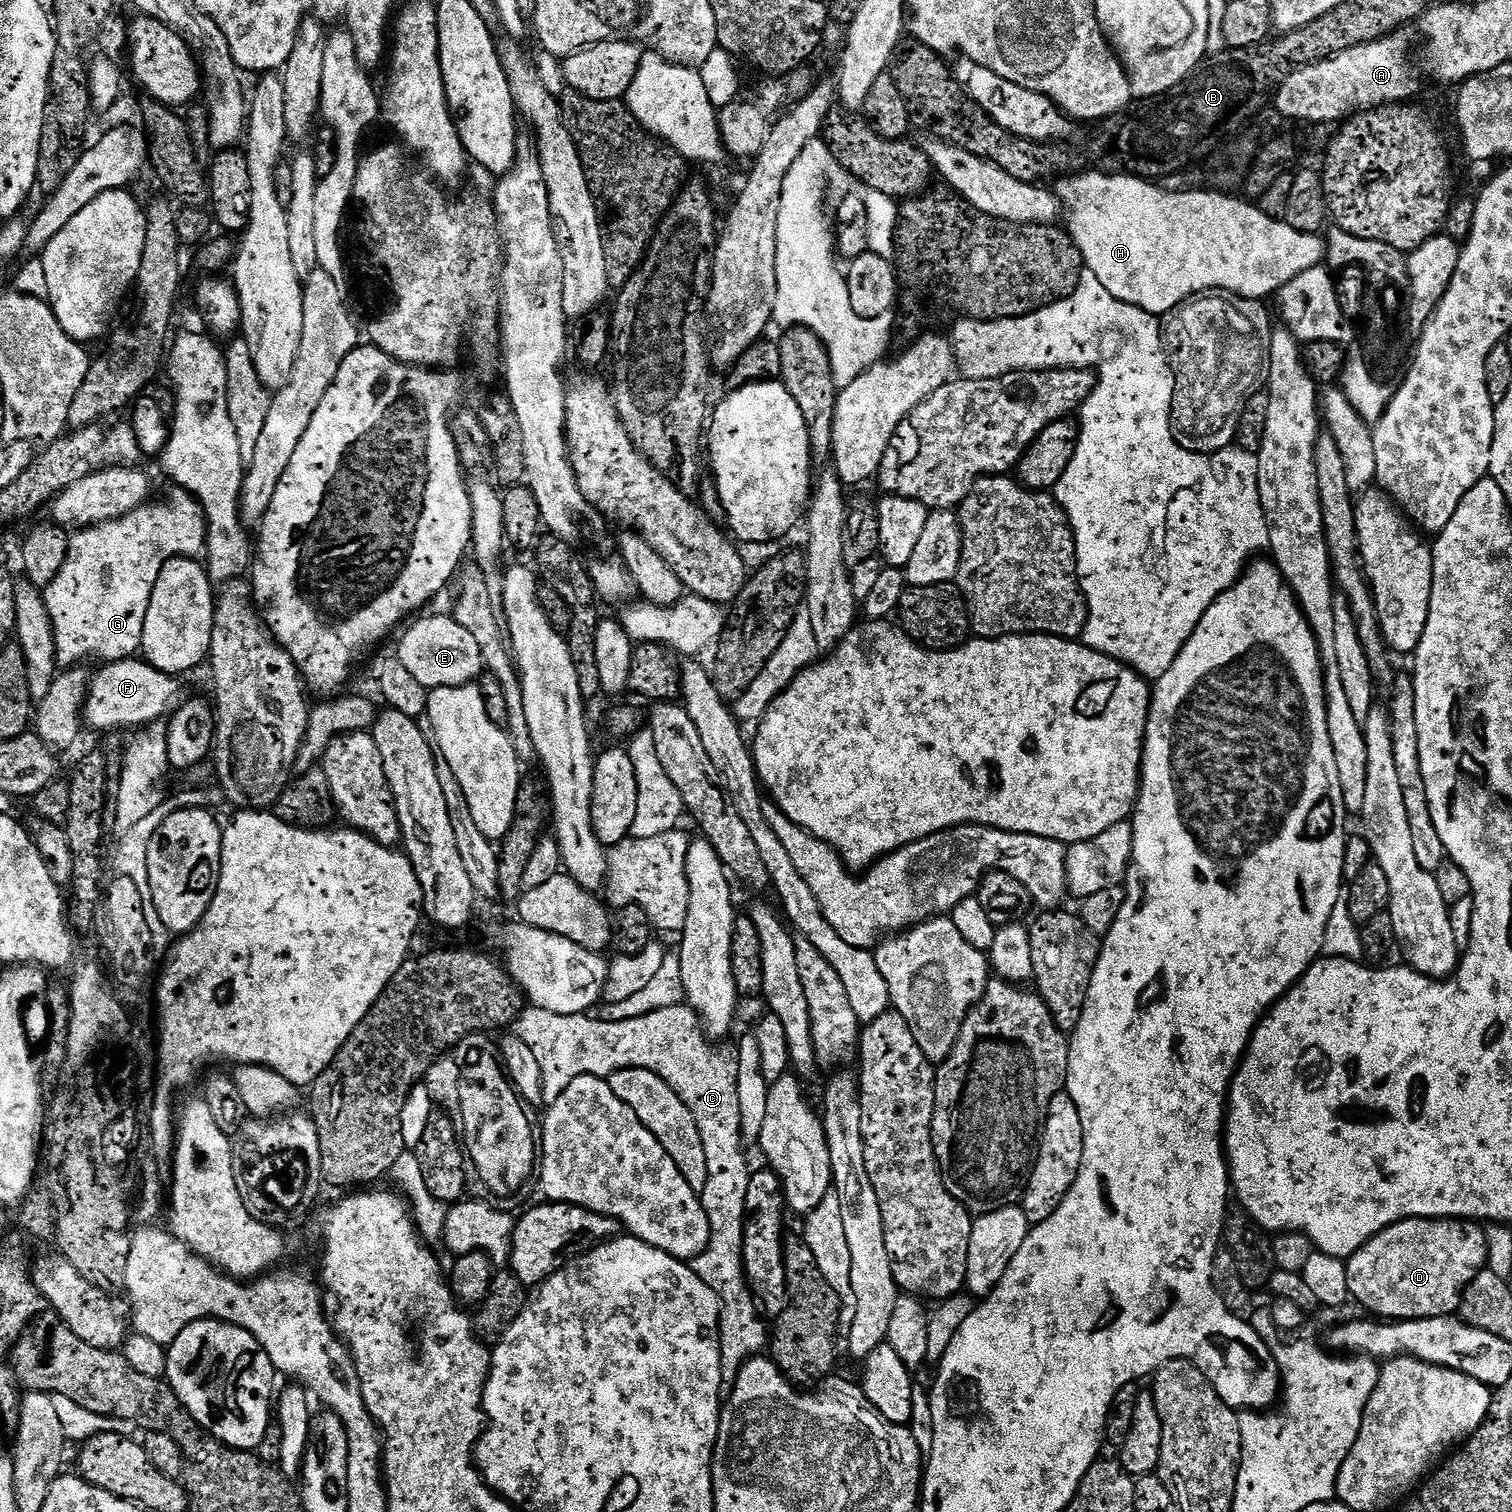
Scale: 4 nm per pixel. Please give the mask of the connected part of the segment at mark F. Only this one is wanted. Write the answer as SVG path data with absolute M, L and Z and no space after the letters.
M143 659L117 660L105 663L101 668L104 669L97 676L95 673L91 677L88 695L84 698L82 716L87 727L89 724L100 732L108 732L111 728L136 730L167 717L181 699L180 684L176 681L179 679L167 672L159 672Z

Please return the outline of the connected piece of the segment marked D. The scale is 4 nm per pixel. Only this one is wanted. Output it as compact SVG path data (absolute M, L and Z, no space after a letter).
M1408 1217L1380 1231L1345 1261L1347 1290L1369 1315L1390 1322L1452 1316L1459 1311L1465 1289L1487 1267L1487 1262L1487 1231L1477 1221Z

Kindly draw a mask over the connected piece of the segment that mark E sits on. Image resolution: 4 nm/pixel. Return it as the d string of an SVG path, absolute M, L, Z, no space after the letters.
M451 615L425 616L417 624L409 623L403 629L404 637L400 640L398 651L402 664L427 690L479 681L480 672L482 676L485 667L482 650L478 650L478 642L474 642L470 633L463 626L458 626L458 622Z

